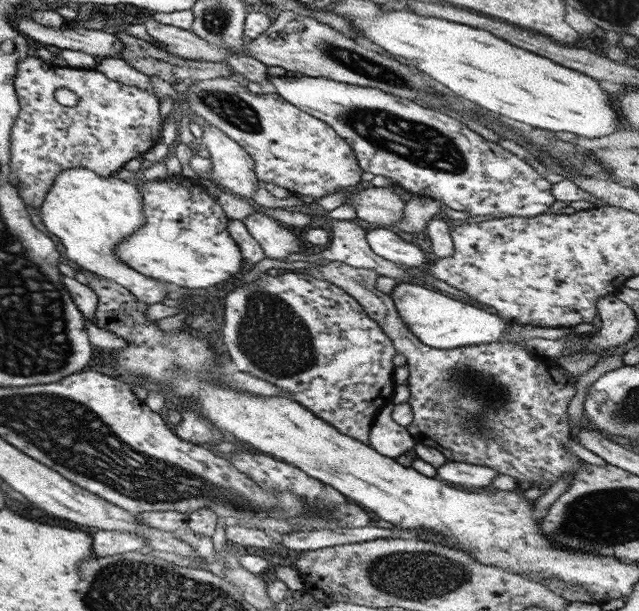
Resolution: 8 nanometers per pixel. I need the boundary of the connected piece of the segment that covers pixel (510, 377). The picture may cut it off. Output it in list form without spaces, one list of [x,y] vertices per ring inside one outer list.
[[[320,259],[315,262],[322,280],[354,297],[366,315],[376,321],[382,332],[390,338],[396,353],[405,357],[408,370],[405,382],[409,391],[406,401],[412,411],[412,422],[405,429],[416,446],[424,445],[439,450],[450,462],[490,467],[500,475],[512,476],[518,482],[530,481],[544,488],[563,476],[572,480],[583,461],[566,450],[566,443],[571,438],[566,406],[576,392],[578,376],[564,375],[564,370],[555,361],[528,352],[517,343],[494,341],[448,350],[430,348],[422,344],[401,322],[392,299],[374,288],[377,277],[375,272],[366,268],[352,268],[336,260],[330,262]]]

